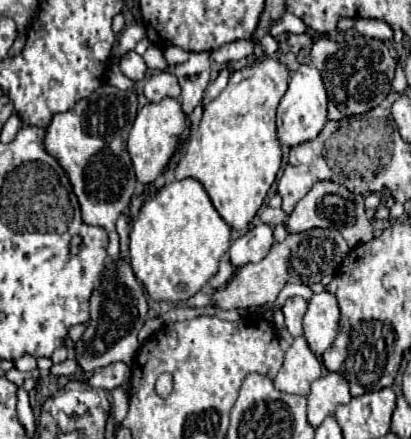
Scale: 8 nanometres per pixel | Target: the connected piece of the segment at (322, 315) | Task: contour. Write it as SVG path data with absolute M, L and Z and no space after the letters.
M321 291L309 299L305 317L303 317L303 335L309 343L309 349L321 357L321 353L335 341L339 323L339 307L331 293Z

